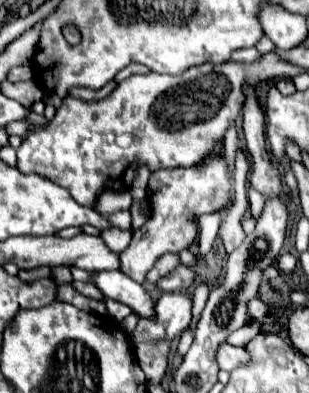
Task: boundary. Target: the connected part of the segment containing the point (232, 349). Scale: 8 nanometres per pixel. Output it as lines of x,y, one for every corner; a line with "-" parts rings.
222,342
220,350
216,350
216,362
220,370
232,372
236,366
248,362
248,354
244,348
236,348
236,346
230,346
228,342

